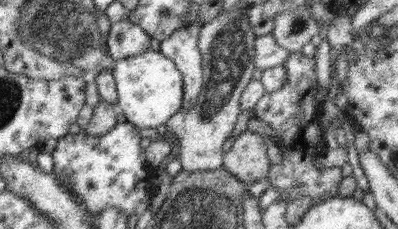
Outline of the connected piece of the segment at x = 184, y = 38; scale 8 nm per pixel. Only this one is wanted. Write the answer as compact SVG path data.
M196 22L187 24L157 47L163 56L173 61L181 73L184 85L182 109L193 107L203 89L202 56L198 48L201 27Z

